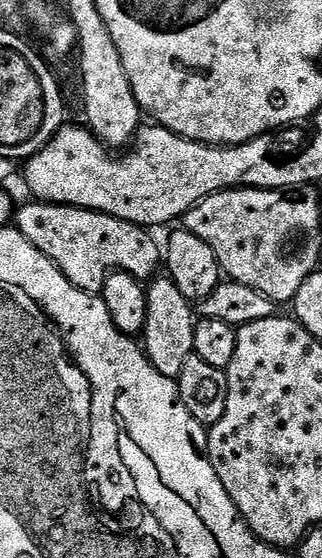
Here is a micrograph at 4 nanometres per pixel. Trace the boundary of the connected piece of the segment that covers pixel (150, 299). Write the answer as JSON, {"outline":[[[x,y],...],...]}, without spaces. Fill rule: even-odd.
{"outline":[[[157,278],[148,285],[143,351],[155,366],[155,370],[159,370],[159,374],[174,378],[180,374],[183,370],[183,362],[187,362],[187,358],[194,355],[196,325],[194,305],[187,298],[183,298],[183,294],[179,294],[179,286],[175,286],[173,280]]]}

